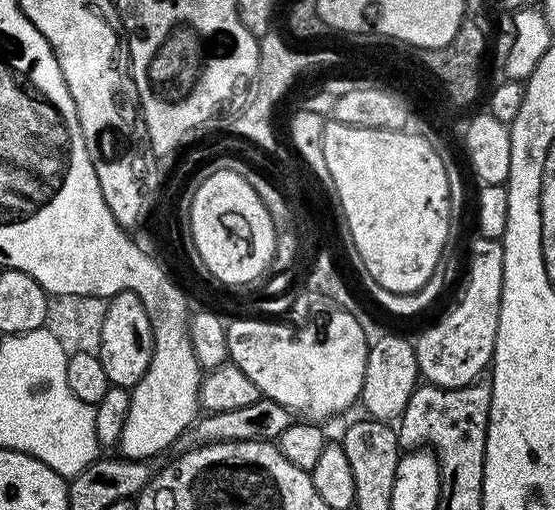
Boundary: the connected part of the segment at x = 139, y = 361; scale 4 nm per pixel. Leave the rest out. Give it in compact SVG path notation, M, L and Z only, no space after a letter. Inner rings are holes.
M125 291L109 300L102 321L98 356L108 376L109 386L120 386L128 391L138 383L138 379L142 379L142 375L146 375L146 367L150 367L152 358L152 328L146 307L137 293Z

